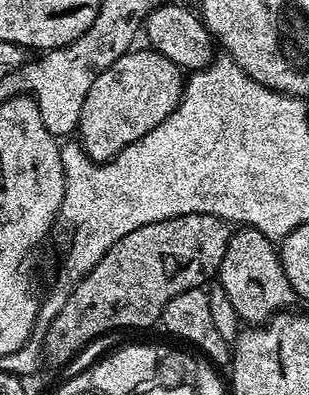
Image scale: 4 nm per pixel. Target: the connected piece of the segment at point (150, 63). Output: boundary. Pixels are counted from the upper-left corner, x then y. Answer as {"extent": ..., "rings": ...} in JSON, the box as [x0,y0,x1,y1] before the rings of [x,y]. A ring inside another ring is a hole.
{"extent":[75,47,185,163],"rings":[[[137,47],[125,53],[99,74],[98,78],[91,83],[91,89],[87,91],[75,132],[80,140],[81,150],[92,161],[98,163],[110,161],[123,147],[147,135],[147,131],[159,127],[159,123],[163,123],[163,119],[167,119],[167,115],[175,111],[175,107],[181,102],[185,82],[183,71],[175,63],[171,63],[167,55],[159,55],[154,49],[148,47],[142,47],[142,49]]]}

